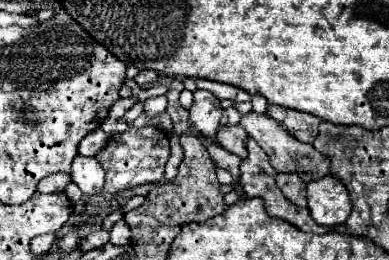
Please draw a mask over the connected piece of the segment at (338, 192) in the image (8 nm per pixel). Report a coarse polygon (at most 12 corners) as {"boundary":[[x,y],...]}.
{"boundary":[[334,175],[310,181],[308,209],[318,225],[342,225],[352,211]]}

